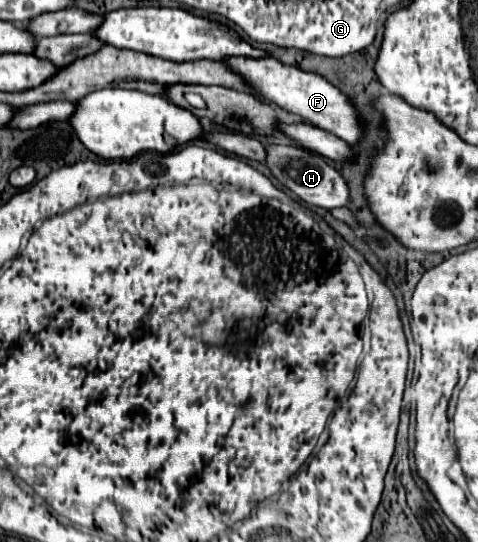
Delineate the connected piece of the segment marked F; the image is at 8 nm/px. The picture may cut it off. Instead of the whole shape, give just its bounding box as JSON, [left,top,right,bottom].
[222,57,360,143]

